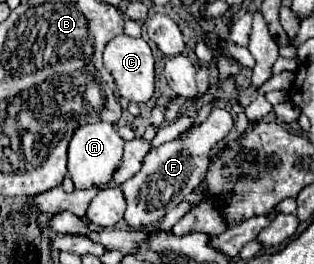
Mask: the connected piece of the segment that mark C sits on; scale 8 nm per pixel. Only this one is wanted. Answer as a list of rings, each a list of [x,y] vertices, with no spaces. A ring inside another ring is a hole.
[[[128,35],[114,37],[104,49],[104,67],[112,73],[116,87],[120,91],[120,97],[134,101],[134,103],[150,101],[150,97],[154,93],[154,83],[156,83],[154,57],[152,57],[148,43],[142,37],[138,37],[138,39],[128,37]]]

